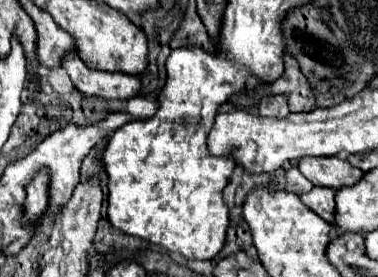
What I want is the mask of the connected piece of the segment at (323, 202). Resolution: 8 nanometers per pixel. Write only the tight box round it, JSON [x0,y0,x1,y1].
[300,187,334,223]

